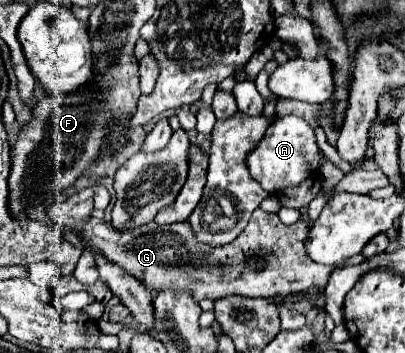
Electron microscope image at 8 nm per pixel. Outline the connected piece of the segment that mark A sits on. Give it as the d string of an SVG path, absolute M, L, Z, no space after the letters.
M283 116L271 122L263 140L247 158L247 168L265 192L279 194L287 186L299 184L303 178L307 178L309 170L319 168L319 162L321 162L321 150L315 142L313 128L299 116Z

